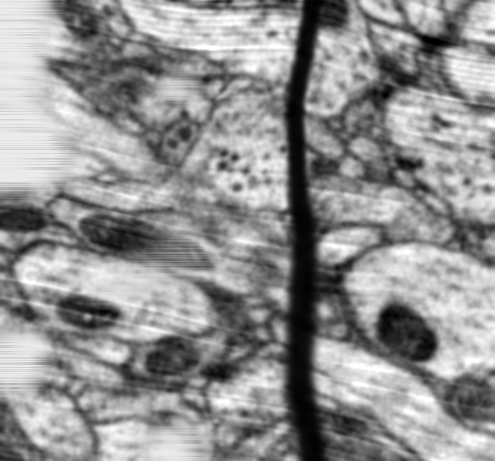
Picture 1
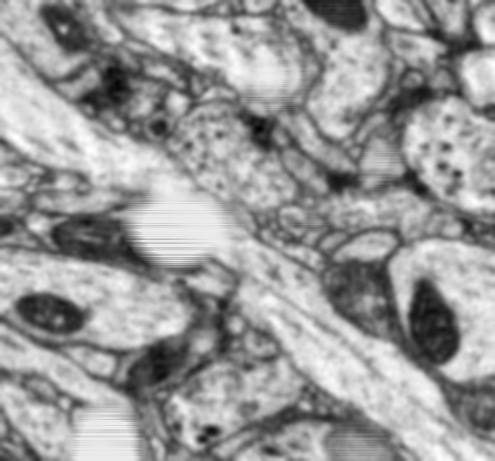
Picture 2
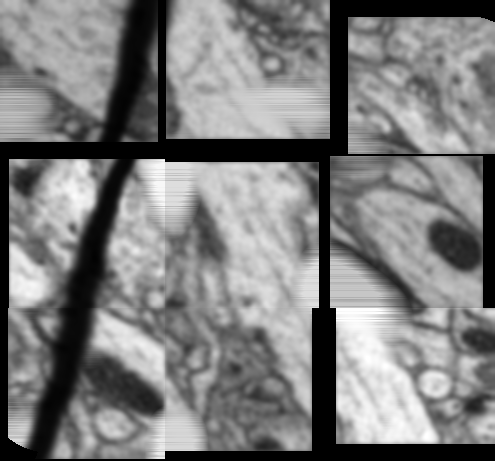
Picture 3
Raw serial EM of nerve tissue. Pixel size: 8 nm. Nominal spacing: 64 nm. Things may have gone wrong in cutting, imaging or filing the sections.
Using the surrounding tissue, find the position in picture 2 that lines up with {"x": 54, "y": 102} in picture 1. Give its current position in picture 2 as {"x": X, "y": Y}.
{"x": 46, "y": 118}

